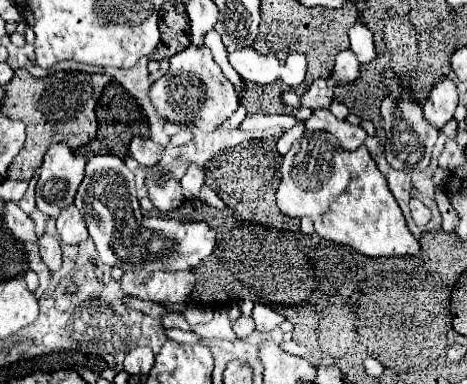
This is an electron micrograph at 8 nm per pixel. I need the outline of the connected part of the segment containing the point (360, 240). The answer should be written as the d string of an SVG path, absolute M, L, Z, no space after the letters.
M328 131L302 135L282 159L278 209L288 217L310 217L320 237L350 245L368 257L416 255L418 239L410 233L386 177L376 167L366 145L356 151L340 147Z

